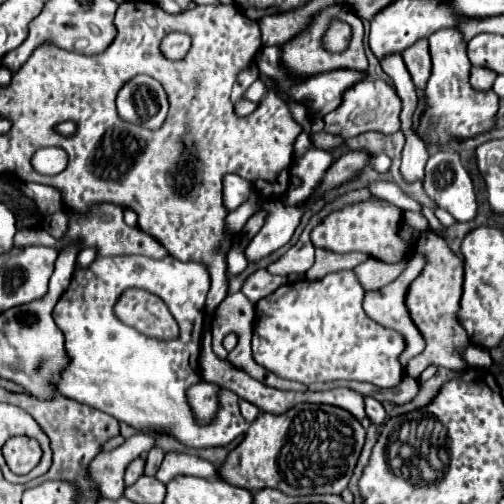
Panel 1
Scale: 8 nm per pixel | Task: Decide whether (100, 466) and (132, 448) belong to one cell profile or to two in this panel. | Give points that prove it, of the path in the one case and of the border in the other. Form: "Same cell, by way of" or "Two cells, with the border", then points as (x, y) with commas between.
Same cell, by way of (115, 462)

